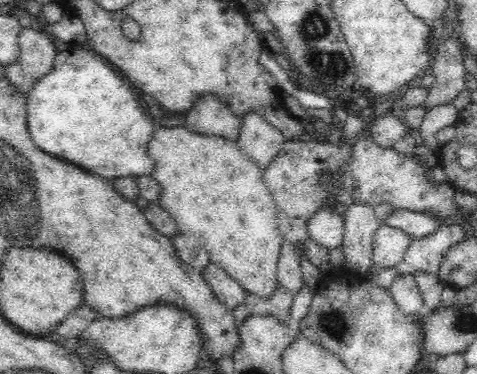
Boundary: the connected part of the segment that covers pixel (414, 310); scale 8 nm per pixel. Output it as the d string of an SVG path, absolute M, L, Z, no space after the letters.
M401 274L401 276L395 276L388 290L403 314L412 316L424 312L422 294L413 275Z

